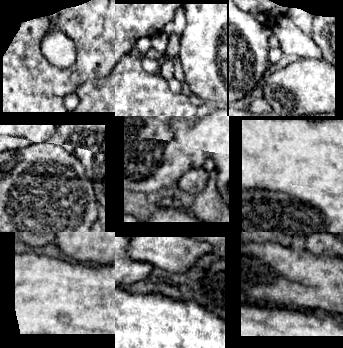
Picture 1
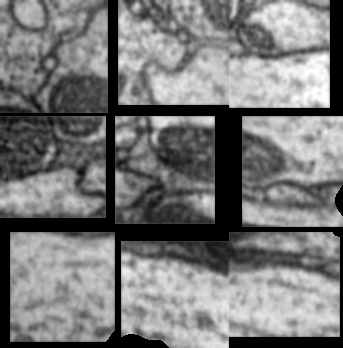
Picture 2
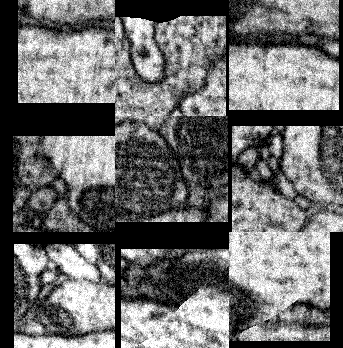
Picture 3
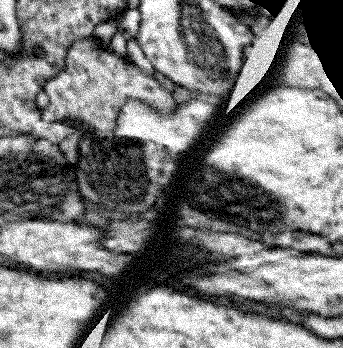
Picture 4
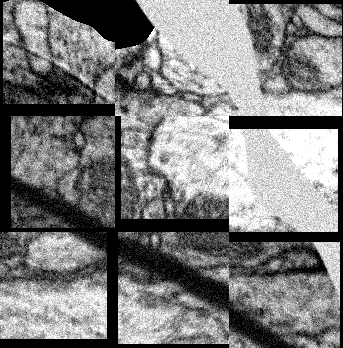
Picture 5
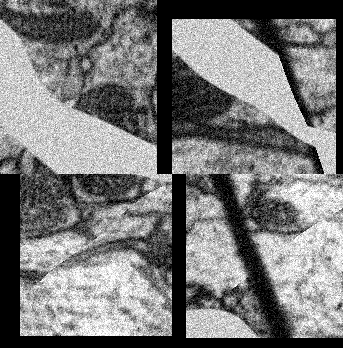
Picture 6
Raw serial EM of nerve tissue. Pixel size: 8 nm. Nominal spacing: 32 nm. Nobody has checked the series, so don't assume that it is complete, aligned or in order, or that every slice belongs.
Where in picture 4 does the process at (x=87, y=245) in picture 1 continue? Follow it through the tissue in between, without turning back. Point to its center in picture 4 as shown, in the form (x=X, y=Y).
(x=53, y=245)

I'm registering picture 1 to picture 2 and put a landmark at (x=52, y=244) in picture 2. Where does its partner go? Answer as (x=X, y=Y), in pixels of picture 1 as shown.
(x=56, y=274)

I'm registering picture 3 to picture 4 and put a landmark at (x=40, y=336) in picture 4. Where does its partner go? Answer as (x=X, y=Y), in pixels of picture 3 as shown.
(x=56, y=87)

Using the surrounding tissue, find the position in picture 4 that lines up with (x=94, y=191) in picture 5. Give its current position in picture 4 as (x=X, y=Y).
(x=92, y=155)

